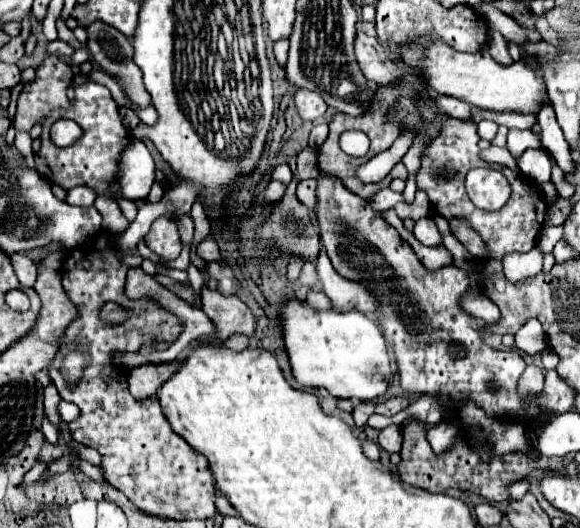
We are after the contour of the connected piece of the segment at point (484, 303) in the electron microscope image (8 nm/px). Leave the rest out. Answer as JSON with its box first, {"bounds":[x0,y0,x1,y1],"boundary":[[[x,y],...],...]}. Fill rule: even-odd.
{"bounds":[463,290,501,324],"boundary":[[[471,290],[471,292],[467,294],[463,306],[465,306],[467,312],[471,312],[471,314],[483,318],[487,324],[495,324],[495,322],[499,322],[499,318],[501,318],[499,308],[497,308],[487,296],[483,296],[483,294],[477,292],[477,290]]]}

